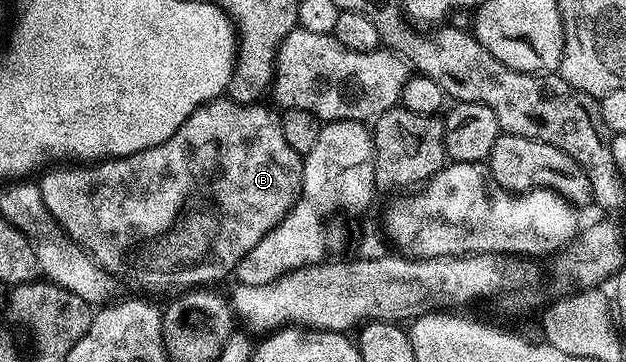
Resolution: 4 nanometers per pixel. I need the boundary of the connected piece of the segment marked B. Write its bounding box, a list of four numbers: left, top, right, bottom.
[37,96,303,292]

